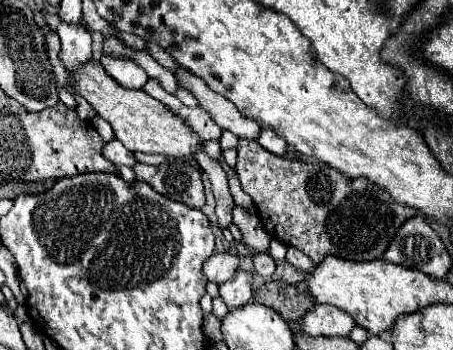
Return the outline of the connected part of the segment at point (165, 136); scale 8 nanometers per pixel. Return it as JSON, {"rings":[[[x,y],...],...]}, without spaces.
{"rings":[[[91,59],[83,65],[83,69],[75,75],[75,91],[89,101],[89,105],[101,115],[115,131],[115,137],[129,149],[129,151],[141,151],[141,153],[157,153],[165,155],[167,159],[179,159],[185,163],[197,161],[195,153],[203,151],[201,139],[169,111],[169,107],[157,103],[153,97],[145,95],[143,89],[131,91],[123,89],[117,81],[113,81],[101,67],[99,61]]]}

